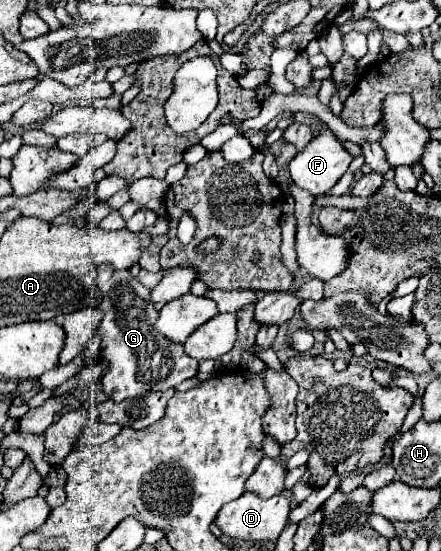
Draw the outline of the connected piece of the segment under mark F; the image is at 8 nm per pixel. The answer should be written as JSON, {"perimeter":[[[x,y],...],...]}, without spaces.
{"perimeter":[[[323,126],[319,136],[315,136],[291,162],[289,162],[289,172],[291,172],[291,178],[293,182],[303,188],[303,190],[309,190],[313,196],[319,196],[319,194],[325,194],[329,192],[337,180],[345,174],[345,170],[349,168],[353,156],[343,148],[343,144],[333,136],[333,132]]]}

